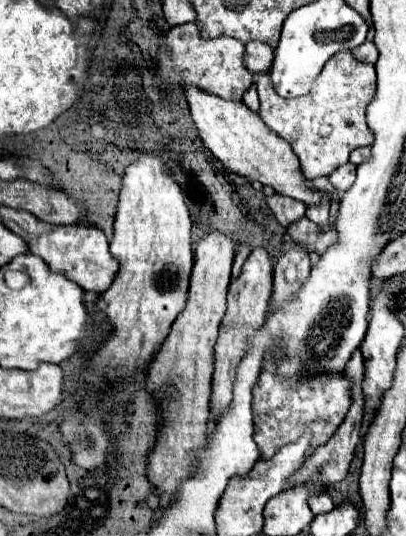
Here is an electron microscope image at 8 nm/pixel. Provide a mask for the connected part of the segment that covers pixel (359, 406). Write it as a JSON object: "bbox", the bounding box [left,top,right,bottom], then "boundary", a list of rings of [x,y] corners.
{"bbox":[299,350,363,486],"boundary":[[[355,350],[351,354],[351,360],[347,362],[345,374],[353,380],[353,404],[351,410],[343,422],[339,426],[339,430],[335,432],[335,436],[324,446],[319,446],[313,454],[311,460],[307,460],[307,468],[303,468],[303,472],[299,472],[299,480],[307,480],[307,476],[311,476],[311,472],[315,472],[315,468],[319,468],[319,476],[315,476],[315,480],[307,480],[307,484],[327,484],[333,486],[335,482],[341,482],[347,476],[357,440],[359,440],[359,430],[361,430],[361,422],[363,422],[363,392],[361,392],[361,382],[363,382],[363,356],[359,350]]]}

